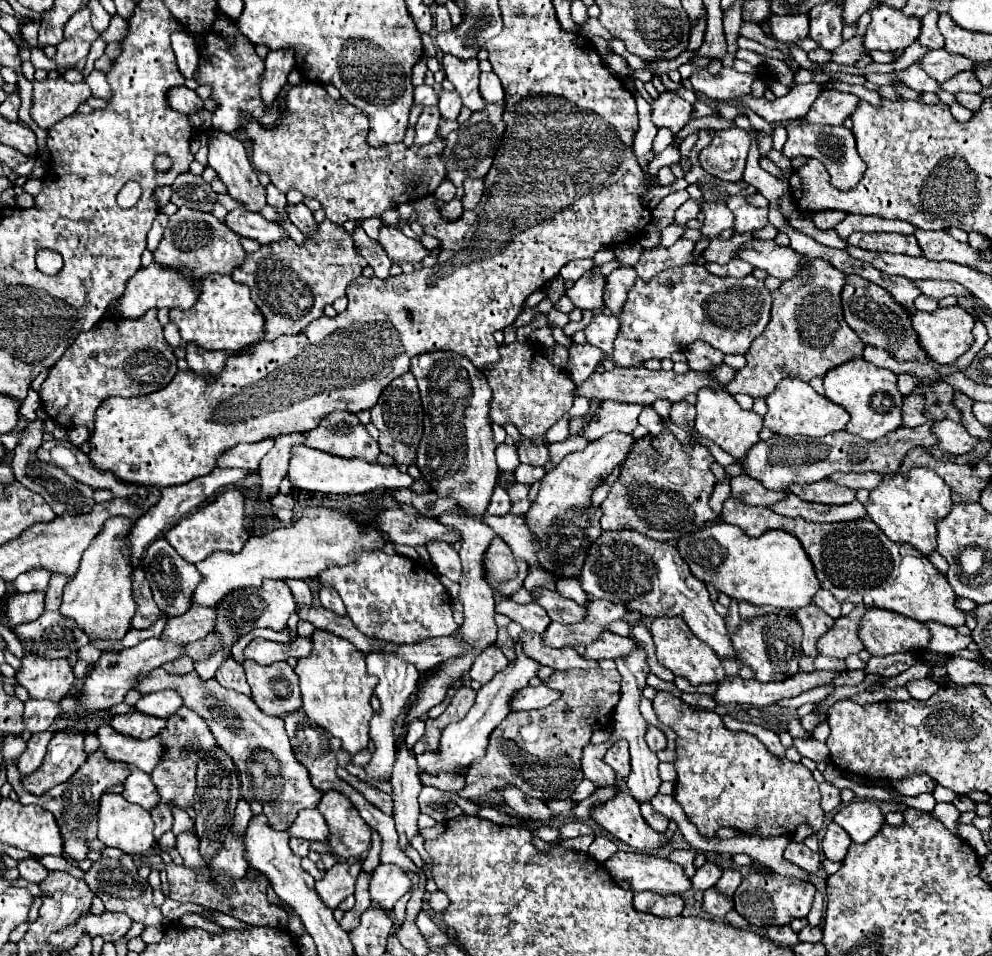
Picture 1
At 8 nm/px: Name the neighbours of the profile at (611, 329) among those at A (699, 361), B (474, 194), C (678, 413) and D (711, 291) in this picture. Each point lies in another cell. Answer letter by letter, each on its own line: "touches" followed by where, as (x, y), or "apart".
A: apart
B: apart
C: apart
D: touches (616, 336)

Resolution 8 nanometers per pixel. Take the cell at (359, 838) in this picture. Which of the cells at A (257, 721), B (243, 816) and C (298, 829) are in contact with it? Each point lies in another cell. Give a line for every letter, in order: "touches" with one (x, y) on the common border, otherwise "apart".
A: touches (319, 801)
B: apart
C: touches (326, 823)

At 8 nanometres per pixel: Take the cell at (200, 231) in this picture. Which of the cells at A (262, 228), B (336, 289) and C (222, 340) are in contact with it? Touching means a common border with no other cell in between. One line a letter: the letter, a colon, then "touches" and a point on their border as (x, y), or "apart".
A: touches (231, 229)
B: touches (240, 264)
C: touches (216, 273)

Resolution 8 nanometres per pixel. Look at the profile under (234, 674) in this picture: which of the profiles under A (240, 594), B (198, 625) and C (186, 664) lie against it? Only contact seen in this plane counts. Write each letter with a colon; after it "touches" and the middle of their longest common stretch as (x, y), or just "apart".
A: touches (221, 665)
B: apart
C: apart

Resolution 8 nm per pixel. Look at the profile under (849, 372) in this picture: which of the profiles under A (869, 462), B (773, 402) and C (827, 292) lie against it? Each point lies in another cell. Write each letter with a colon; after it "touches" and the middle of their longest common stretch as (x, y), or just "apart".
A: touches (873, 439)
B: touches (841, 406)
C: touches (841, 365)

